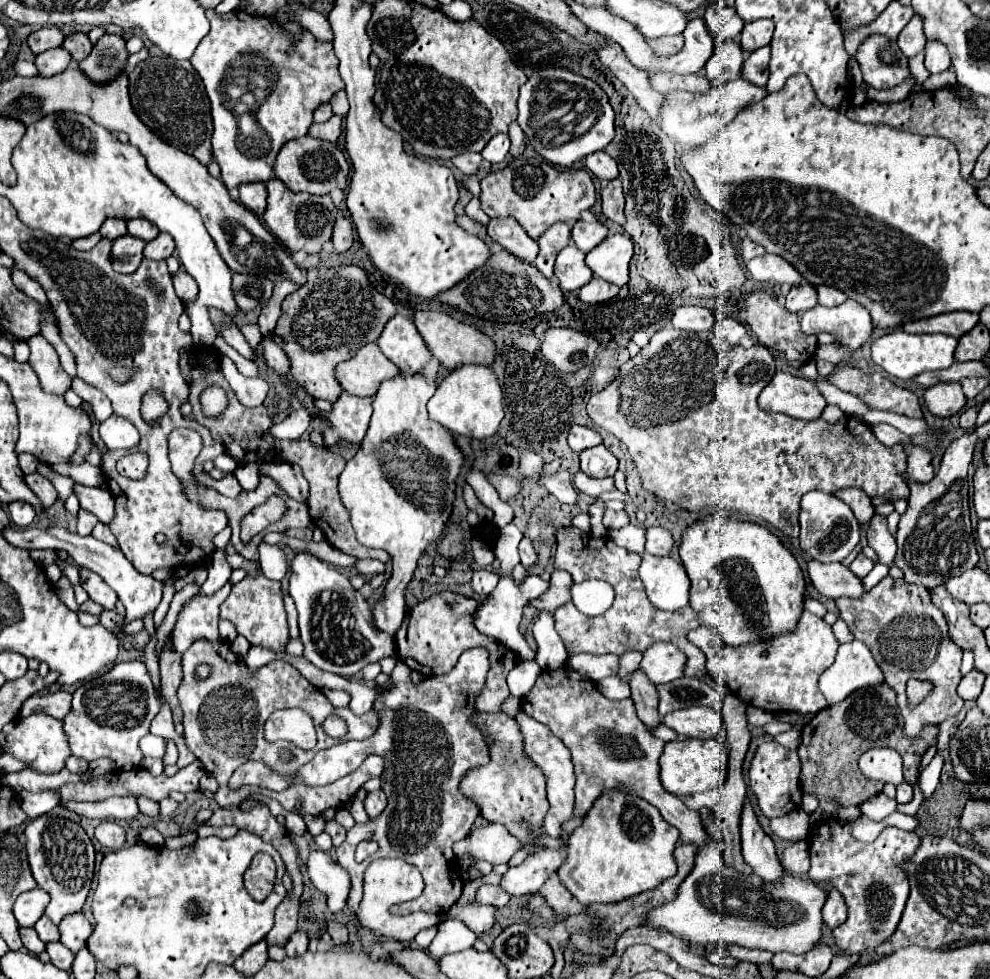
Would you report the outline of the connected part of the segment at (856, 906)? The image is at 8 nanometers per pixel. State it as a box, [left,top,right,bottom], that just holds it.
[807,819,921,955]

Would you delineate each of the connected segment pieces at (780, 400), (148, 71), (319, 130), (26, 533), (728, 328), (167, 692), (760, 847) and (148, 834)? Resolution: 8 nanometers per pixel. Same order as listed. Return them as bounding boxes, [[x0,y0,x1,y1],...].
[[759,373,825,419],[129,57,211,165],[309,117,341,143],[5,527,165,626],[713,317,747,345],[159,647,184,735],[741,805,785,883],[139,827,164,847]]

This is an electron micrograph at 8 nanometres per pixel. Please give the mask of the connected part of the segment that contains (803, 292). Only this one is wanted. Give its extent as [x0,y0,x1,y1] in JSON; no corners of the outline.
[787,283,817,313]

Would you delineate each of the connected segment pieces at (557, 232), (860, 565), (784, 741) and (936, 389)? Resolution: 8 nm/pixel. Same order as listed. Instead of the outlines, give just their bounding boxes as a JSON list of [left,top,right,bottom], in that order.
[[535,223,571,277],[849,553,875,577],[775,729,801,749],[923,383,967,417]]

